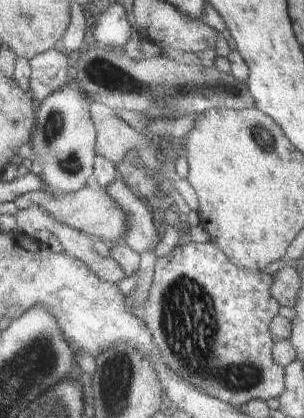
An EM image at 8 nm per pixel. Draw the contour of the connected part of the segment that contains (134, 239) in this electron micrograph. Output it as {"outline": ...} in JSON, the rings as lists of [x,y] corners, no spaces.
{"outline":[[[121,179],[112,182],[105,190],[127,213],[127,230],[124,235],[127,244],[139,254],[146,250],[154,250],[154,246],[160,241],[160,235],[150,206]]]}

